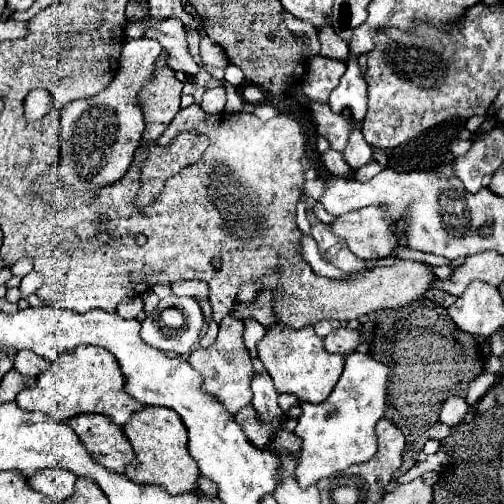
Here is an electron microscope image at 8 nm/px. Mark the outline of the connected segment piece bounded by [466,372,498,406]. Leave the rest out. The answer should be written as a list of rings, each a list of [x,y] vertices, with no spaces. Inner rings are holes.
[[[482,372],[480,376],[476,376],[470,382],[468,390],[466,390],[466,404],[468,406],[478,404],[482,400],[482,396],[496,384],[496,380],[498,380],[498,376],[496,374],[488,374],[488,372]]]

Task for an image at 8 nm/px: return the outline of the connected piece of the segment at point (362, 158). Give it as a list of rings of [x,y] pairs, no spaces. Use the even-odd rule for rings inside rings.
[[[354,126],[352,132],[350,132],[350,138],[348,138],[348,144],[344,148],[346,162],[356,170],[356,168],[364,166],[370,160],[370,156],[372,156],[372,146],[366,144],[360,128]]]

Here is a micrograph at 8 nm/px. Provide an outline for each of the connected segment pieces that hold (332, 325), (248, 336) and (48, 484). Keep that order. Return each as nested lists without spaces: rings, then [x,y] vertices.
[[[320,320],[320,322],[314,324],[314,332],[324,338],[324,336],[328,336],[332,330],[336,330],[338,326],[340,326],[338,320]]]
[[[247,318],[244,321],[244,343],[252,359],[257,358],[257,344],[263,338],[266,329],[253,318]]]
[[[64,468],[40,470],[28,478],[28,486],[46,494],[52,502],[64,502],[74,492],[76,476]]]

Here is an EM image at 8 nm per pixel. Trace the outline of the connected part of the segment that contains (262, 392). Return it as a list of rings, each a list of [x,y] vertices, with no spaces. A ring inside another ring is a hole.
[[[254,372],[252,376],[252,392],[254,392],[254,398],[252,398],[252,406],[256,408],[256,412],[260,414],[260,418],[264,422],[270,422],[272,428],[276,430],[280,426],[280,420],[282,420],[282,410],[278,408],[278,394],[274,390],[274,384],[272,384],[272,378],[268,376],[268,372]]]

